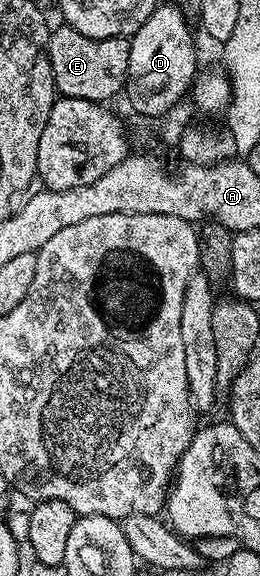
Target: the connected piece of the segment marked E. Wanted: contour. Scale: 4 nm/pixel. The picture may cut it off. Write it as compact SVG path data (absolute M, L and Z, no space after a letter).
M60 24L48 35L48 55L57 95L104 104L125 89L130 68L127 38L87 38L73 26Z

